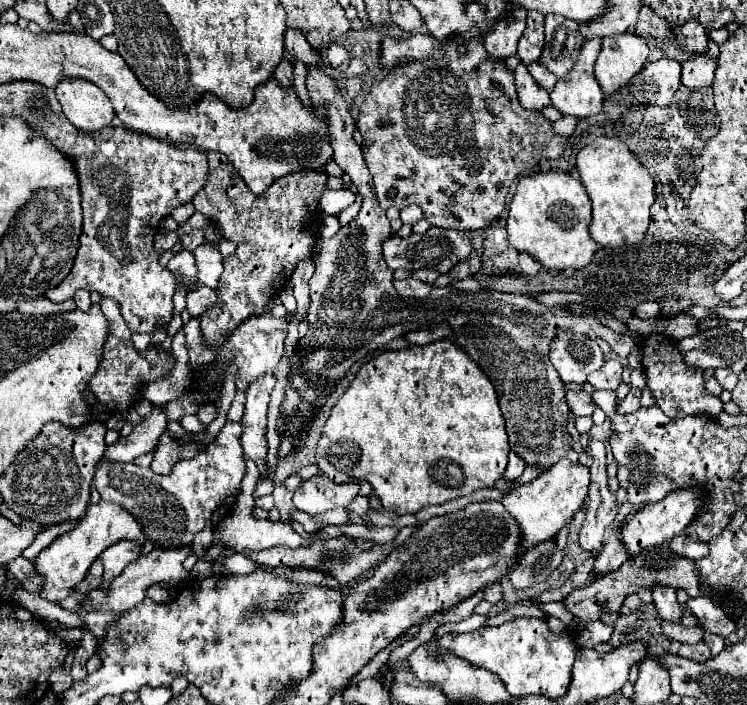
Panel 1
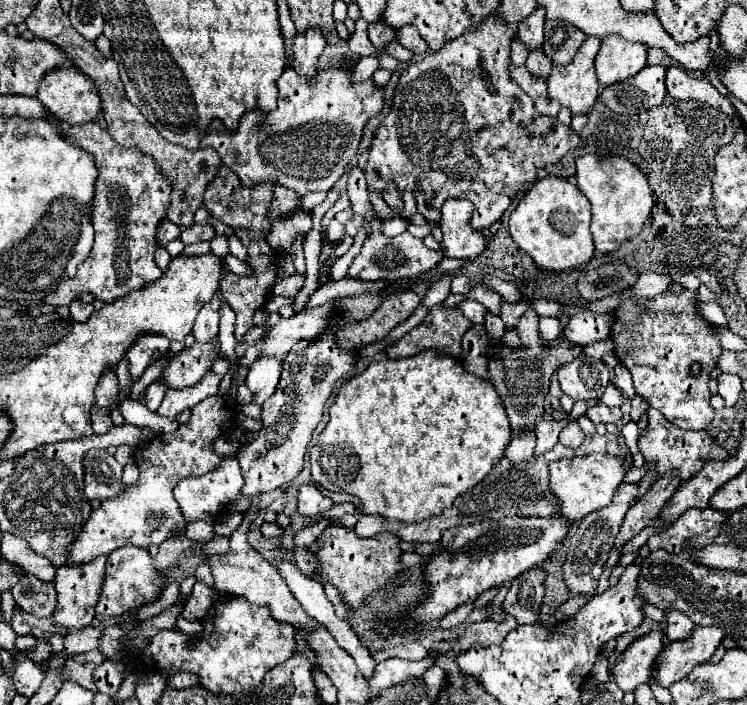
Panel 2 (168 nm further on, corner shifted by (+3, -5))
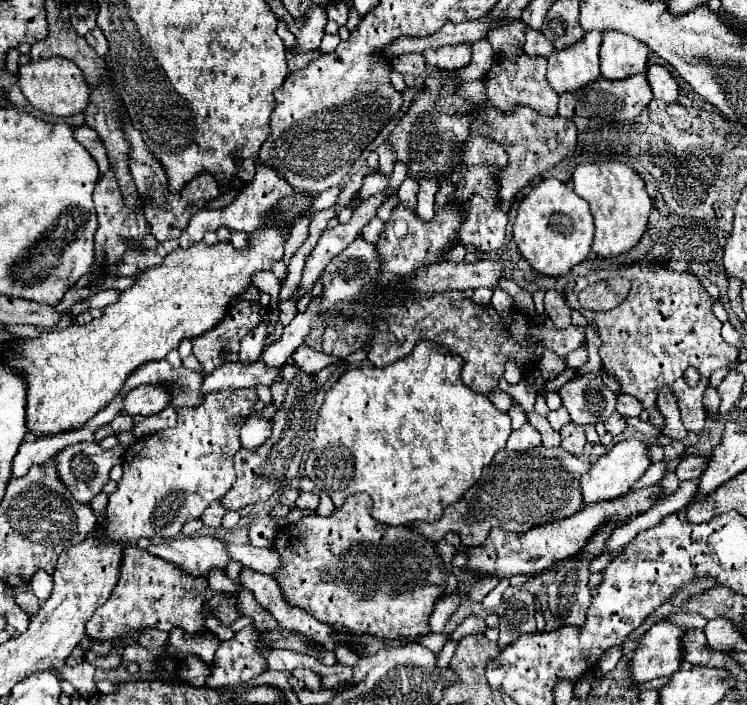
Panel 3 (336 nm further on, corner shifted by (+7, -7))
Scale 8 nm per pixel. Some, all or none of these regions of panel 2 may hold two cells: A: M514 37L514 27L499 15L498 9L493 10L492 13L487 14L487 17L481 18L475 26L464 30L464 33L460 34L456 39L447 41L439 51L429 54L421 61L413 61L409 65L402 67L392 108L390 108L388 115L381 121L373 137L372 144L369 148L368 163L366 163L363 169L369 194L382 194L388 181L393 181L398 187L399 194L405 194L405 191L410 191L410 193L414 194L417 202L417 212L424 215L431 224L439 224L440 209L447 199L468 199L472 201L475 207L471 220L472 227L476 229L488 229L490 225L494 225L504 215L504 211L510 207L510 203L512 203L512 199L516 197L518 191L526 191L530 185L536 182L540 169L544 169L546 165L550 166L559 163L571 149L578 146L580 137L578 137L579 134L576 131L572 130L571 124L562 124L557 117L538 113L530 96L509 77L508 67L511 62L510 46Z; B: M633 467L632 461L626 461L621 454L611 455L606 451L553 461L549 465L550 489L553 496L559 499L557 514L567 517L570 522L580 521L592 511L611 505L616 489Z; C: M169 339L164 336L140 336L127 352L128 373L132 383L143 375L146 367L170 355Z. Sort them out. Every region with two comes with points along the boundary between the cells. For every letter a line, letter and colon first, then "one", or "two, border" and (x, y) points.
A: one
B: one
C: one

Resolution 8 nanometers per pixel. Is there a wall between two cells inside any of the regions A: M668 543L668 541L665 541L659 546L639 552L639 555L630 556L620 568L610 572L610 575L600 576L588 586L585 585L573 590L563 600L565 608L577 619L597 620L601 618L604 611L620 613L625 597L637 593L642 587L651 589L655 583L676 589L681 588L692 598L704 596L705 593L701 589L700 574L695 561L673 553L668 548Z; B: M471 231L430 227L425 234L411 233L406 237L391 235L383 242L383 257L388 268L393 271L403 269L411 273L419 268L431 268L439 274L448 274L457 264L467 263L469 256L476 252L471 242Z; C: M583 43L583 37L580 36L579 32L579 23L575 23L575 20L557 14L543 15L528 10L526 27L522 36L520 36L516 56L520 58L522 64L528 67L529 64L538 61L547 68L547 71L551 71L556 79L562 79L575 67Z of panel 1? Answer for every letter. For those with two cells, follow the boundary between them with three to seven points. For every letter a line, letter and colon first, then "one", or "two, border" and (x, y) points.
A: one
B: one
C: two, border (545, 15), (543, 21), (543, 45), (538, 61)

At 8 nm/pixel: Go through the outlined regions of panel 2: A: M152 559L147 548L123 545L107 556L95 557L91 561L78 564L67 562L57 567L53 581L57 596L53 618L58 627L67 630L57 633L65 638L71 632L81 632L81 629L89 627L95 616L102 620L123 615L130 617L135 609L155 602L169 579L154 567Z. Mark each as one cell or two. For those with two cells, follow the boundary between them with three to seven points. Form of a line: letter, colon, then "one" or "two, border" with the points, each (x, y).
A: two, border (107, 556), (102, 588), (94, 607), (95, 615)

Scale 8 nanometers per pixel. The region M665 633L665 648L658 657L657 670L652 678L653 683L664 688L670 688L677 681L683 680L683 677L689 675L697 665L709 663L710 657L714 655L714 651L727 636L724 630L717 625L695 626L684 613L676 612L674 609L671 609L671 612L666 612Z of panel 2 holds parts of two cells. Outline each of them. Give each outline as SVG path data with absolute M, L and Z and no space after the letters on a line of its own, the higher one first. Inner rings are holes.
M666 612L665 638L666 641L683 641L690 638L695 628L695 624L684 613Z
M717 625L695 626L692 635L683 641L666 641L657 660L652 681L670 688L683 680L697 665L709 663L727 634Z

